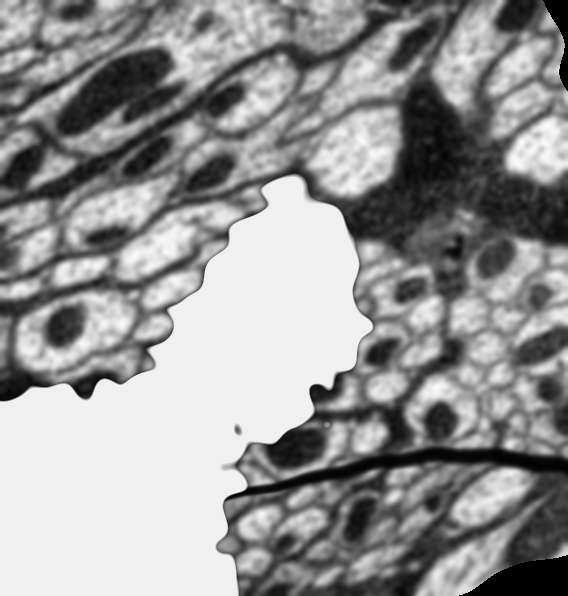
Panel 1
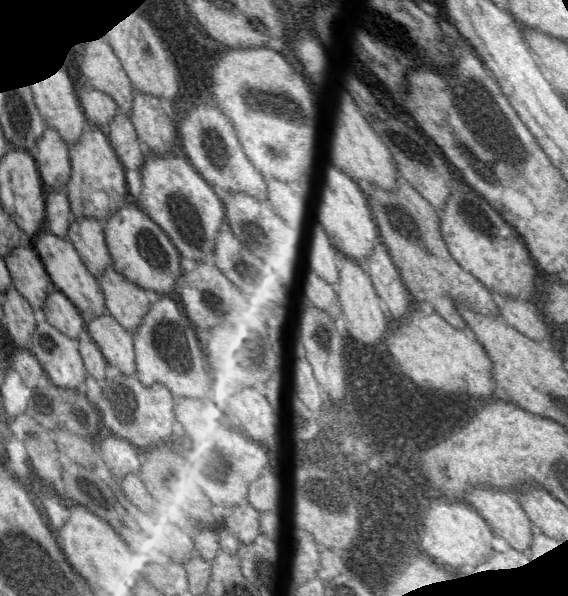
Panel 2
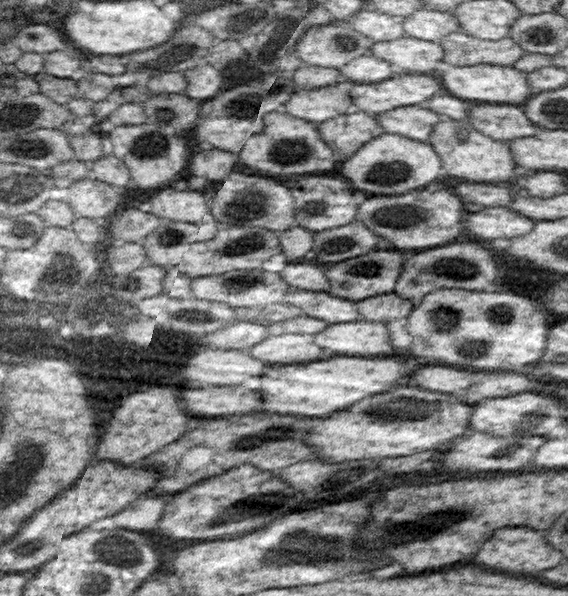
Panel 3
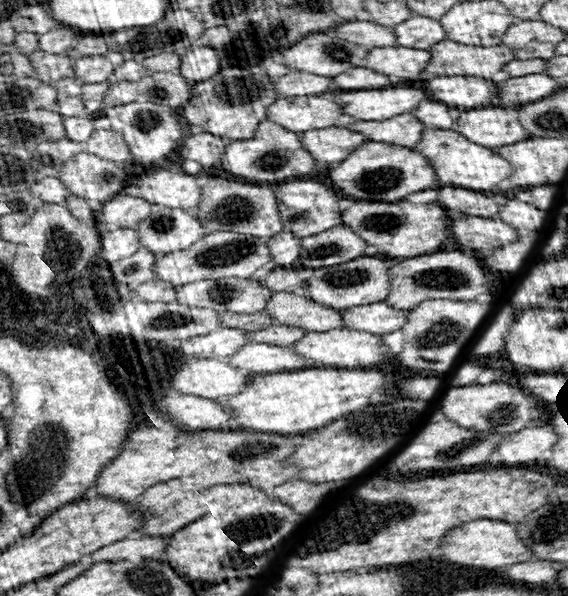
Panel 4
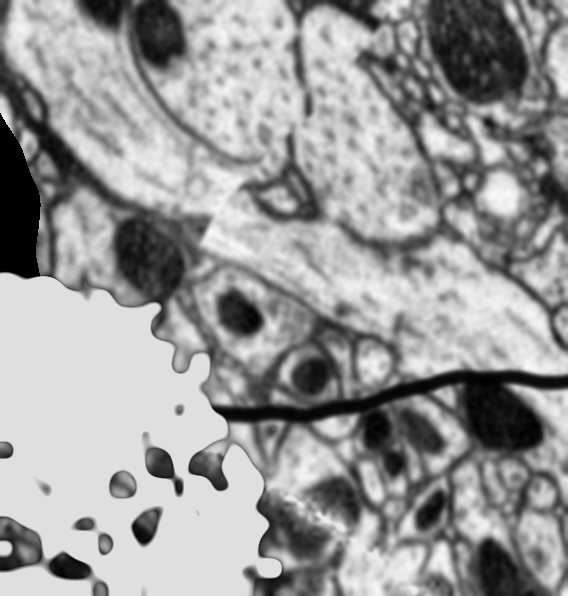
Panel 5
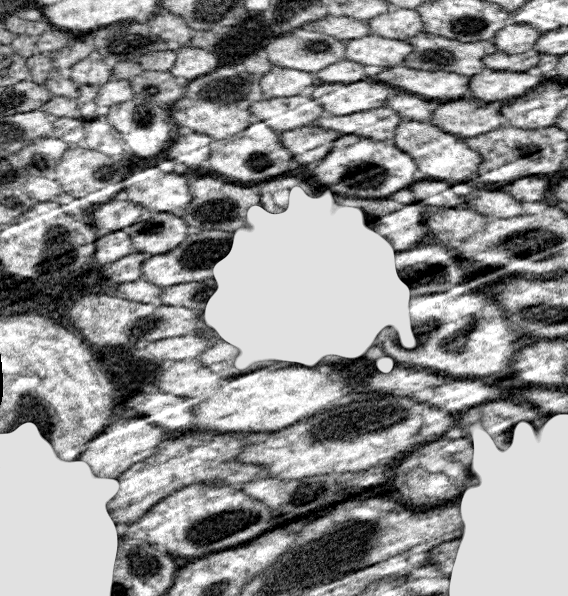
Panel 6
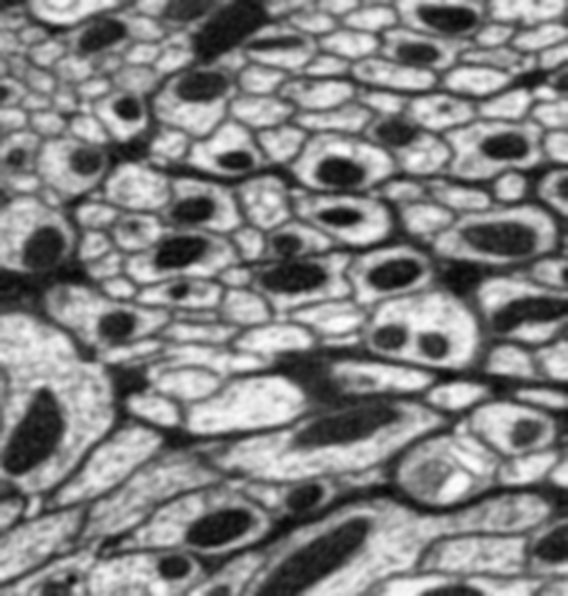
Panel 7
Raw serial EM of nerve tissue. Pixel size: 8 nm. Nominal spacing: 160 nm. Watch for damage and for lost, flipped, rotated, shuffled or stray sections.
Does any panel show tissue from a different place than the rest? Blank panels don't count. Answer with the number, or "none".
5

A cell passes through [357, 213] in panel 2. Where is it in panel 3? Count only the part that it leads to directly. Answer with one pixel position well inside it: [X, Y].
[322, 389]

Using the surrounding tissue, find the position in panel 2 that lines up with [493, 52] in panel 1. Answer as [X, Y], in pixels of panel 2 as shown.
[547, 471]

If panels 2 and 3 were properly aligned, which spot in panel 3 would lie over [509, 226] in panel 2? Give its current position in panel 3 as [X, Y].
[252, 528]

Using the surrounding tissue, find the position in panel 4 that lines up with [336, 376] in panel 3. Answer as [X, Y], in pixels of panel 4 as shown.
[340, 388]

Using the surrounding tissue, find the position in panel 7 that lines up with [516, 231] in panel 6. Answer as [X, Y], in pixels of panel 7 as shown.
[504, 230]

